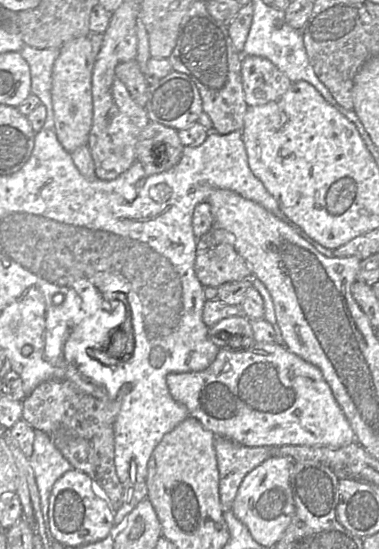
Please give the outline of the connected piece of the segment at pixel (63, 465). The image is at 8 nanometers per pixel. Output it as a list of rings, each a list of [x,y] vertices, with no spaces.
[[[35,430],[33,452],[29,457],[40,496],[40,505],[43,514],[45,531],[48,531],[49,497],[57,479],[65,472],[73,469],[44,432]]]

